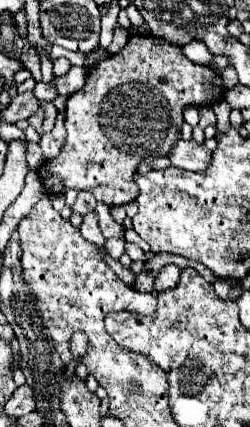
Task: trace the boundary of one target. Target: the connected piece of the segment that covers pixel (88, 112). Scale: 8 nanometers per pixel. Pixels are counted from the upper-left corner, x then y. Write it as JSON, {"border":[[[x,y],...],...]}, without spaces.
{"border":[[[142,34],[130,36],[128,44],[126,44],[118,54],[108,56],[108,58],[102,60],[96,68],[92,68],[92,70],[88,72],[86,86],[84,86],[80,92],[76,92],[76,94],[72,94],[72,96],[68,98],[68,104],[66,104],[66,132],[68,132],[66,142],[64,142],[64,146],[62,146],[62,150],[60,150],[60,154],[58,154],[56,158],[44,162],[44,164],[38,168],[38,176],[40,176],[40,182],[42,182],[44,190],[46,190],[48,194],[65,194],[69,189],[76,189],[78,191],[88,190],[88,192],[94,194],[94,198],[96,198],[98,202],[104,202],[104,204],[110,206],[110,208],[112,208],[112,206],[122,206],[122,204],[128,204],[128,202],[136,200],[136,196],[138,196],[138,186],[136,186],[136,182],[132,182],[132,180],[134,180],[134,172],[136,172],[138,162],[140,162],[146,154],[152,154],[152,150],[162,150],[162,156],[168,154],[168,150],[174,146],[174,142],[180,140],[182,112],[184,112],[186,106],[212,106],[214,102],[218,102],[218,100],[222,98],[222,94],[224,94],[222,78],[220,78],[212,68],[190,62],[190,60],[182,54],[182,48],[180,48],[180,46],[168,44],[166,40],[164,40],[164,42],[162,42],[162,40],[156,40],[154,36],[142,36]]]}

